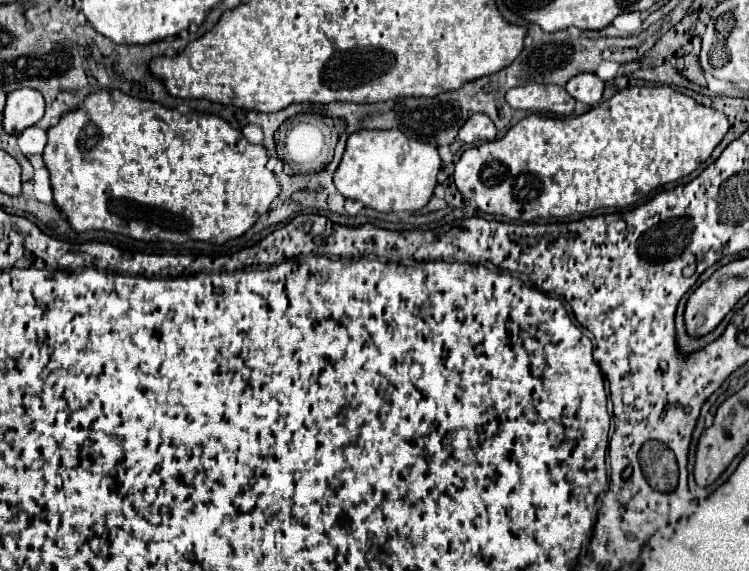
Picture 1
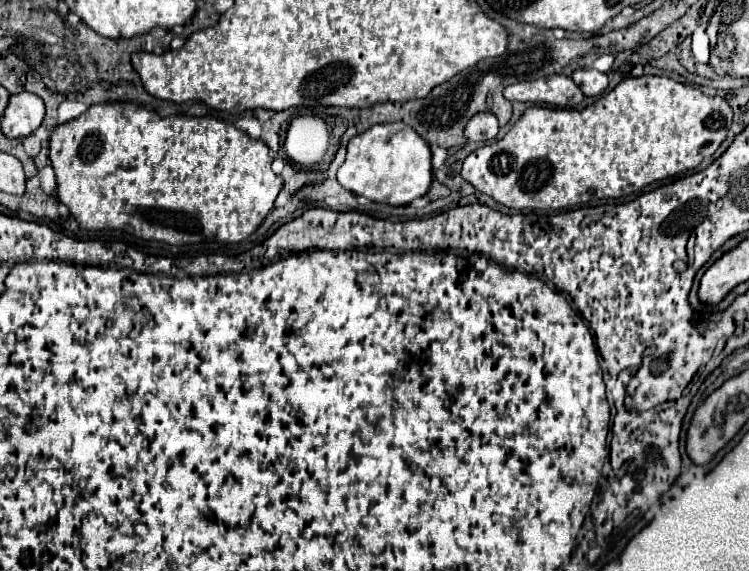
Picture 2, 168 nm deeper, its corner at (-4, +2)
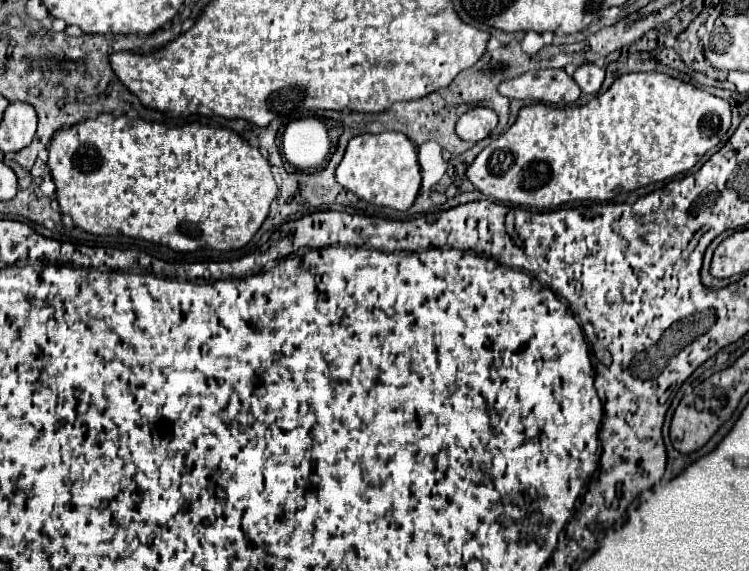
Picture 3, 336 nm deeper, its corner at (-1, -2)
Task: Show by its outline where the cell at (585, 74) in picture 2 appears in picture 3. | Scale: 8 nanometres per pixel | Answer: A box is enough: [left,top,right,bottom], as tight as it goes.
[574,64,604,94]

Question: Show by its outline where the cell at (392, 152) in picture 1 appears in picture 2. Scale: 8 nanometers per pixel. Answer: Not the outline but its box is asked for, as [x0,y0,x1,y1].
[337,122,433,206]

